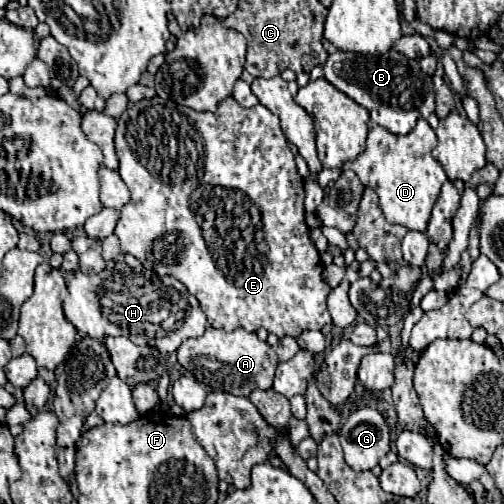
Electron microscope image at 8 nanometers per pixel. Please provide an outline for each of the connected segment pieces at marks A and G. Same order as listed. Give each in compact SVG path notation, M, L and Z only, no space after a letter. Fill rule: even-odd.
M207 328L201 338L185 340L177 350L177 360L183 368L195 374L201 374L201 382L213 390L229 392L235 396L249 396L253 390L271 390L273 376L277 370L275 350L257 338L255 332L237 328L235 332L225 332L217 328ZM219 362L219 364L217 364Z
M371 406L349 412L339 430L345 462L355 470L371 470L389 452L389 426L379 410Z

